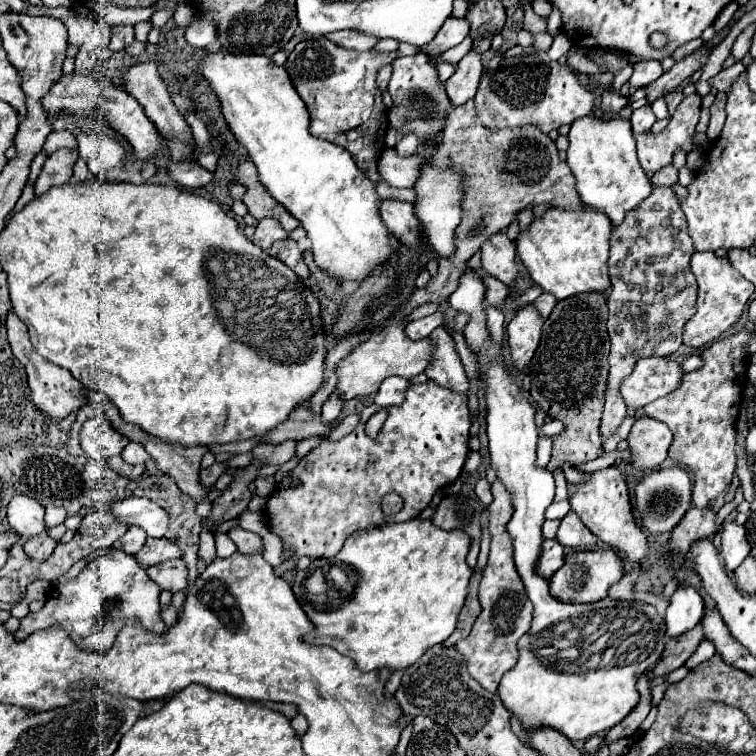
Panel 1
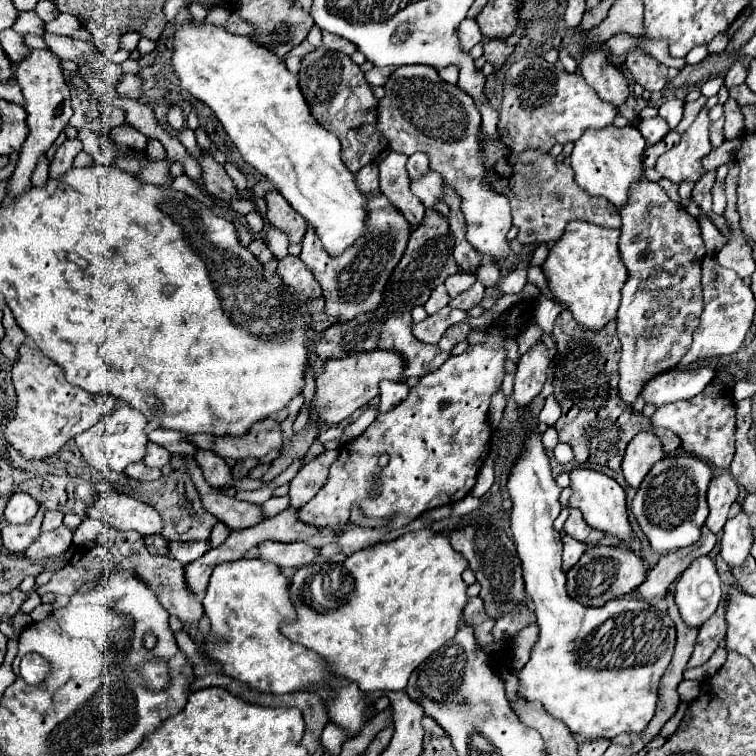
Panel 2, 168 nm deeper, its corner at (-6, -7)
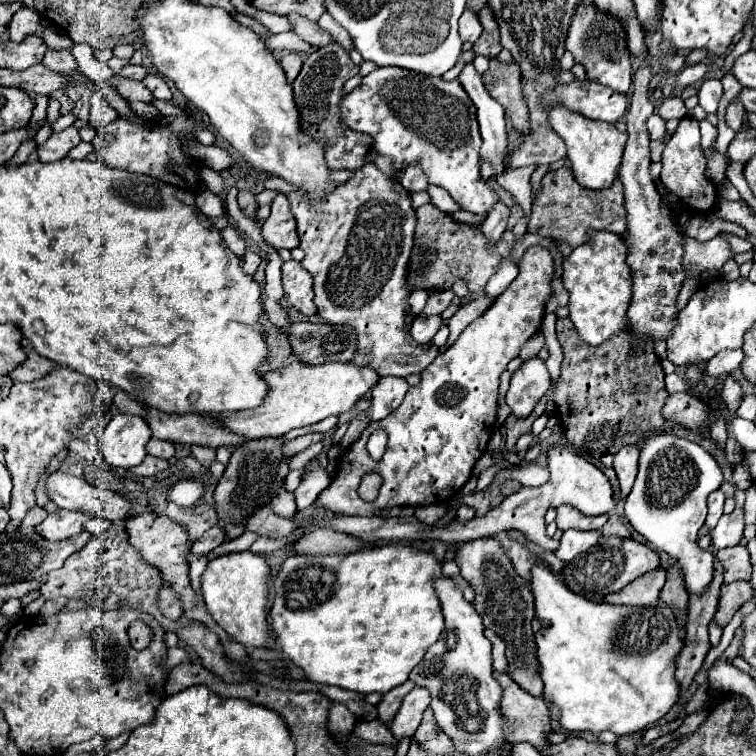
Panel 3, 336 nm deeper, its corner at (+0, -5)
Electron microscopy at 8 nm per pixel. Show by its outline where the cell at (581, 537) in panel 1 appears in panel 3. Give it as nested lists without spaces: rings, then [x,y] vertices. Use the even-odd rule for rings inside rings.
[[[560,505],[558,507],[558,517],[556,517],[556,525],[560,531],[566,529],[576,529],[576,531],[598,531],[602,529],[602,525],[606,523],[608,515],[598,515],[598,517],[586,517],[582,515],[578,509],[570,507],[570,505]]]

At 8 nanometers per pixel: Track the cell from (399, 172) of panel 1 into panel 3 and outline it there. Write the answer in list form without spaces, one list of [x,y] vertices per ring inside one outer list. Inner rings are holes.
[[[428,185],[426,193],[430,195],[430,203],[432,203],[432,205],[436,205],[436,207],[438,207],[440,211],[444,211],[444,213],[452,213],[452,211],[460,209],[460,207],[458,207],[458,203],[456,203],[456,201],[448,195],[448,191],[446,191],[446,189],[442,189],[442,187]]]

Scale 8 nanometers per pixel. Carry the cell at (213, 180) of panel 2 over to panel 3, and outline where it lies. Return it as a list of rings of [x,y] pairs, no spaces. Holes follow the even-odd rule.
[[[240,189],[236,199],[238,199],[238,205],[240,205],[242,213],[244,213],[244,215],[248,215],[250,219],[254,219],[254,211],[256,211],[256,199],[254,199],[254,193]]]

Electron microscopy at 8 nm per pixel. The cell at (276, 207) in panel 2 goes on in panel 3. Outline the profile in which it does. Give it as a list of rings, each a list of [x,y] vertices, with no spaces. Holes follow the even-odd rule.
[[[278,193],[270,205],[270,217],[262,223],[262,237],[274,245],[276,249],[294,249],[298,247],[298,233],[296,233],[296,223],[294,223],[294,215],[290,213],[290,205],[288,205],[288,199],[286,195]]]

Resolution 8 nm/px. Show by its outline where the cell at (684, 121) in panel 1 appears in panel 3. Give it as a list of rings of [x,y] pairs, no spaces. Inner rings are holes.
[[[684,117],[680,121],[676,133],[672,135],[672,139],[666,143],[666,147],[662,151],[662,173],[660,173],[660,179],[668,187],[668,191],[672,195],[680,197],[690,207],[706,213],[706,211],[710,211],[714,207],[714,203],[718,199],[718,193],[716,193],[714,183],[710,183],[706,179],[704,171],[706,171],[706,161],[704,161],[704,155],[702,155],[698,121],[692,119],[692,117]]]

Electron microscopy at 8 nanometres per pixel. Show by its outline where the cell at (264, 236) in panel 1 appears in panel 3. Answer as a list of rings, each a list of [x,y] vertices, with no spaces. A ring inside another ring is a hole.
[[[248,249],[248,251],[244,253],[244,257],[242,257],[242,269],[244,269],[248,275],[254,275],[254,271],[256,271],[258,265],[260,265],[260,261],[262,261],[260,253]]]

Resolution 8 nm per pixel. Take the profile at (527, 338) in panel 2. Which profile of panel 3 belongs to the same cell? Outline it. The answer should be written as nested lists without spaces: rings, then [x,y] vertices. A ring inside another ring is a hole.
[[[539,331],[529,338],[526,344],[522,347],[519,357],[526,361],[532,357],[536,357],[540,350],[545,345],[545,338],[543,334]]]

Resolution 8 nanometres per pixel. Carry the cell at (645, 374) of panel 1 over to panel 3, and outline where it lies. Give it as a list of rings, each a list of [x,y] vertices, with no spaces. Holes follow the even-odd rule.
[[[736,349],[736,351],[720,351],[718,355],[714,355],[714,359],[710,359],[704,367],[704,373],[706,375],[712,375],[712,377],[718,377],[722,373],[730,373],[734,371],[740,361],[744,359],[744,353],[742,349]]]

